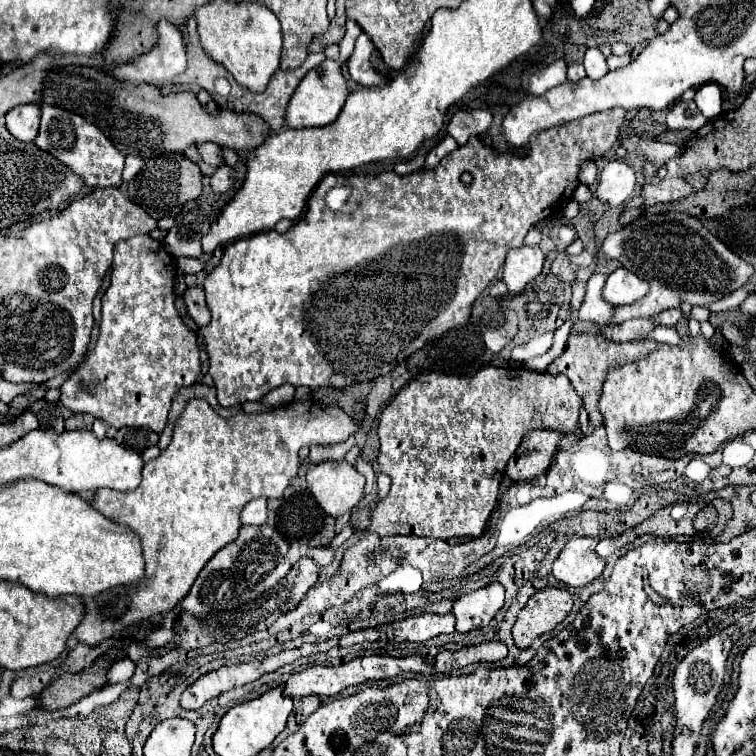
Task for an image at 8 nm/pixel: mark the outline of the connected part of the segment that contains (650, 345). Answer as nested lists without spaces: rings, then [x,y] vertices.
[[[572,332],[568,342],[566,342],[566,350],[560,358],[556,358],[550,366],[548,366],[548,374],[556,376],[556,374],[566,374],[572,382],[572,386],[576,388],[576,392],[584,398],[586,406],[588,406],[588,420],[594,428],[604,424],[604,418],[600,414],[598,402],[600,402],[600,392],[602,386],[606,382],[606,374],[610,372],[610,368],[618,368],[618,366],[626,366],[632,362],[638,362],[642,358],[646,358],[648,354],[658,350],[658,342],[652,340],[632,340],[632,342],[614,342],[604,338],[598,332]]]

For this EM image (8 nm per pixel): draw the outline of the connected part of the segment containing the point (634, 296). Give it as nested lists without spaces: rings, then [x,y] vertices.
[[[618,268],[614,270],[604,286],[604,300],[614,304],[614,306],[628,306],[638,302],[640,298],[644,298],[648,294],[648,284],[646,280],[634,276],[634,272],[626,270],[626,268]]]

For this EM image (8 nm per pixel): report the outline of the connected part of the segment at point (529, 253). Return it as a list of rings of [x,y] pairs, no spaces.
[[[522,246],[512,250],[504,262],[504,282],[512,294],[520,294],[526,284],[540,276],[544,254],[538,246]]]

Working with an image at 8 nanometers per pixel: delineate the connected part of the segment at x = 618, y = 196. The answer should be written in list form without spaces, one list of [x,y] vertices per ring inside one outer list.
[[[610,160],[600,172],[596,198],[602,204],[620,206],[630,198],[630,194],[634,192],[634,186],[636,186],[634,170],[622,160]]]

